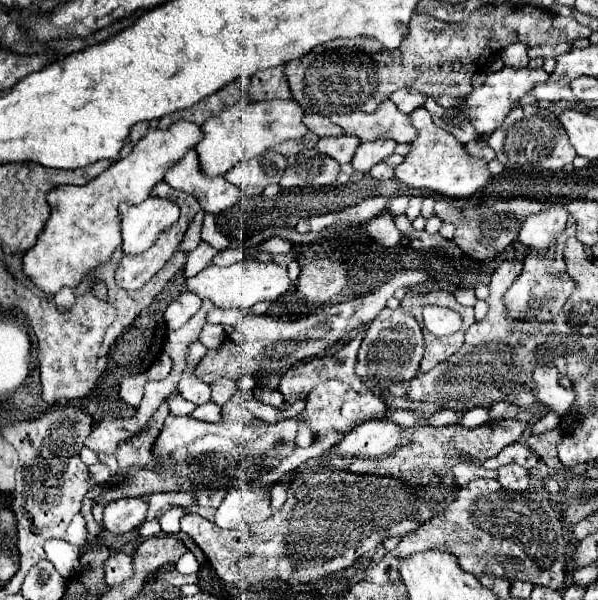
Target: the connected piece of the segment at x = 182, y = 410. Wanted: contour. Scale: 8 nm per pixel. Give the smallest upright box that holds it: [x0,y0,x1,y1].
[167,392,195,416]

